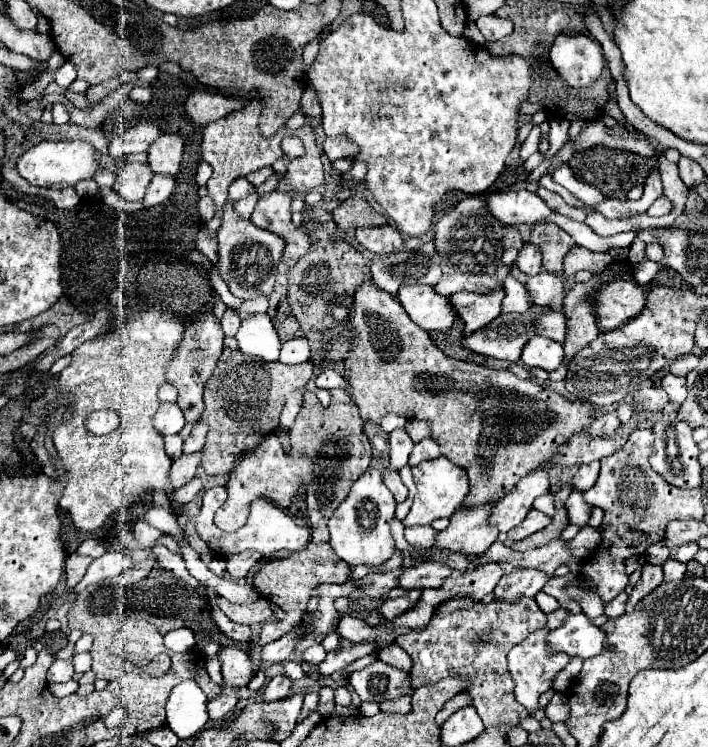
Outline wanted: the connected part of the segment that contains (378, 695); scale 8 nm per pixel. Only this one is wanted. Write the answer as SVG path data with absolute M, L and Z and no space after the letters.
M380 660L366 666L364 670L350 674L350 686L360 696L362 702L382 704L386 700L396 700L400 696L412 694L410 674Z

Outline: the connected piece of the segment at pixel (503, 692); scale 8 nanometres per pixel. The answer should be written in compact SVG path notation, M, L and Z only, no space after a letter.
M452 598L452 600L444 602L442 608L436 610L436 614L430 620L430 624L426 626L426 630L422 630L418 634L398 636L396 644L402 646L412 658L410 674L412 674L414 688L440 682L446 676L456 676L456 674L468 676L472 680L472 688L468 690L468 694L474 698L474 706L476 706L482 722L486 726L494 726L494 724L502 724L502 722L516 726L520 722L520 718L528 718L528 710L522 708L522 704L518 704L514 698L514 680L508 672L506 656L512 646L520 644L524 638L528 638L528 634L532 634L544 626L546 626L546 614L538 608L534 598L522 598L518 604L506 604L500 600L490 602L490 604L480 604L480 602L472 602L468 598Z

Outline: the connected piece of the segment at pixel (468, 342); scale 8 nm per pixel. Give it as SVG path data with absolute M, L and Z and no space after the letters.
M530 308L526 314L500 314L494 318L486 328L480 328L478 332L472 332L470 336L462 336L460 342L464 348L474 350L484 356L492 356L498 360L508 360L508 362L518 362L524 344L536 336L534 324L530 322L538 310L548 310L548 308Z

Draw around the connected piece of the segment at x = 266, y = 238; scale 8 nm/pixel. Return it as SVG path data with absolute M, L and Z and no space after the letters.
M232 206L224 210L224 220L218 230L218 272L234 296L250 300L266 296L266 290L274 290L276 270L282 252L284 252L282 238L254 226L250 220L240 218Z

